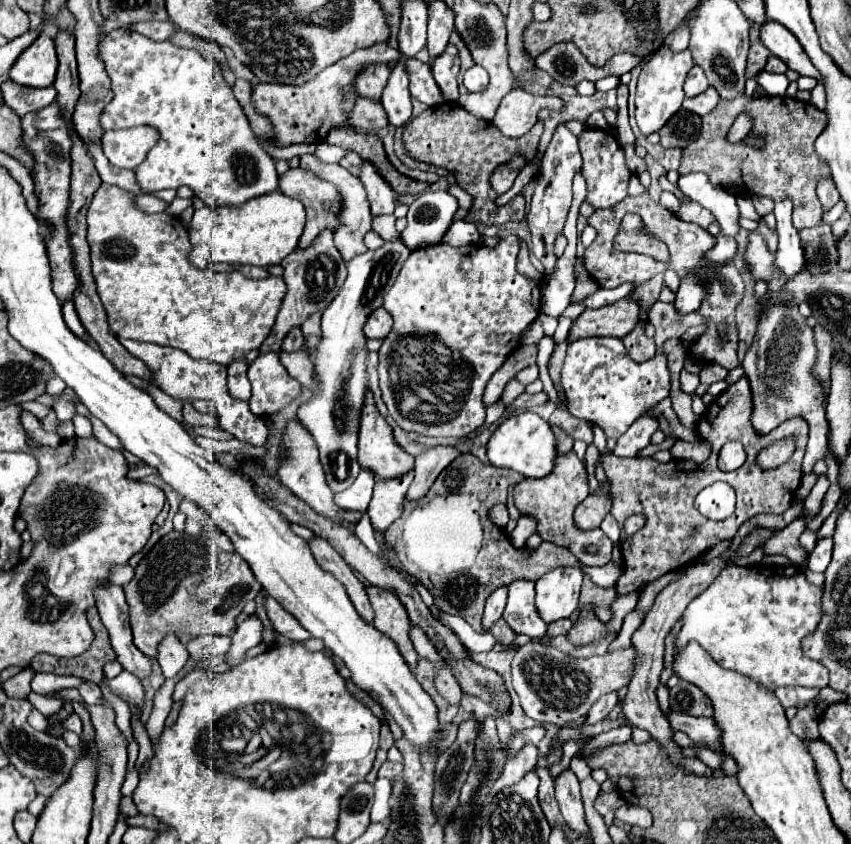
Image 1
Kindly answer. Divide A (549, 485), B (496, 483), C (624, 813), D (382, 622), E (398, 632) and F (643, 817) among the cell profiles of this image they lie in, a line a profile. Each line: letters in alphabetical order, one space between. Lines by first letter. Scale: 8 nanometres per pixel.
A
B
C F
D E

